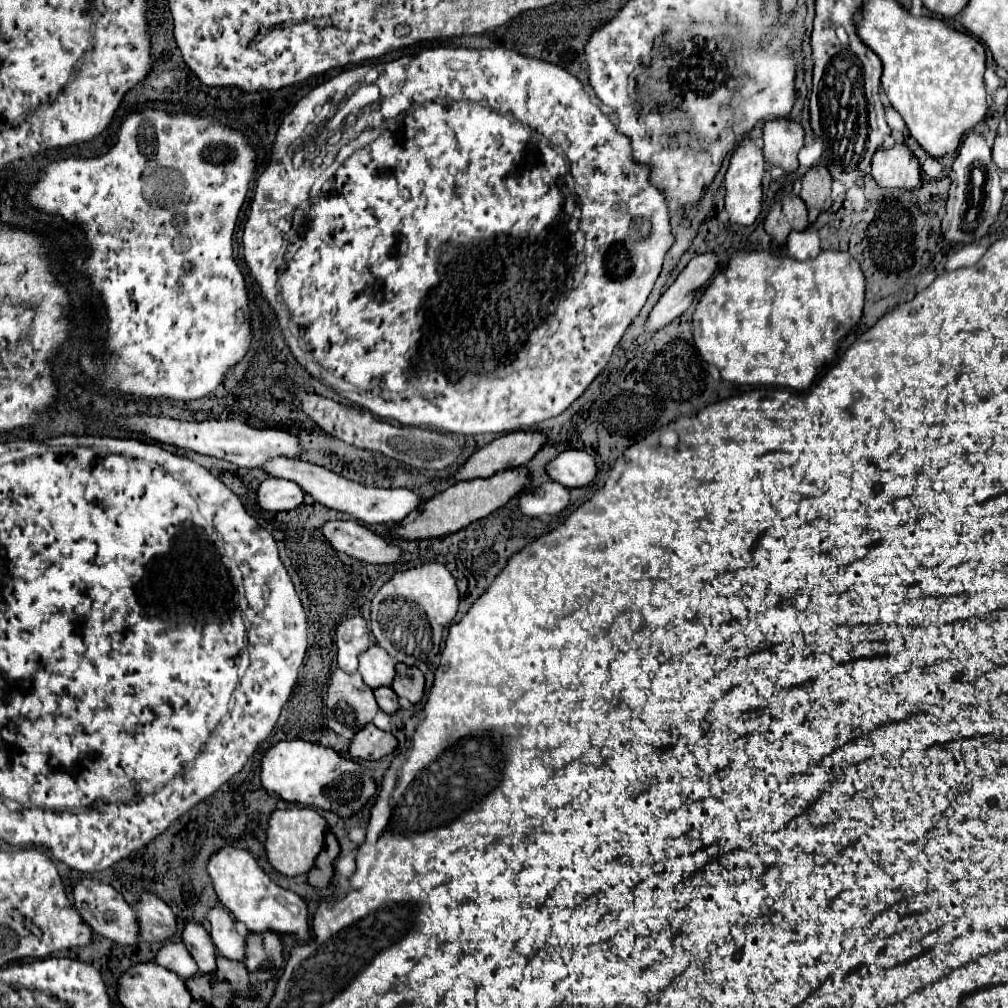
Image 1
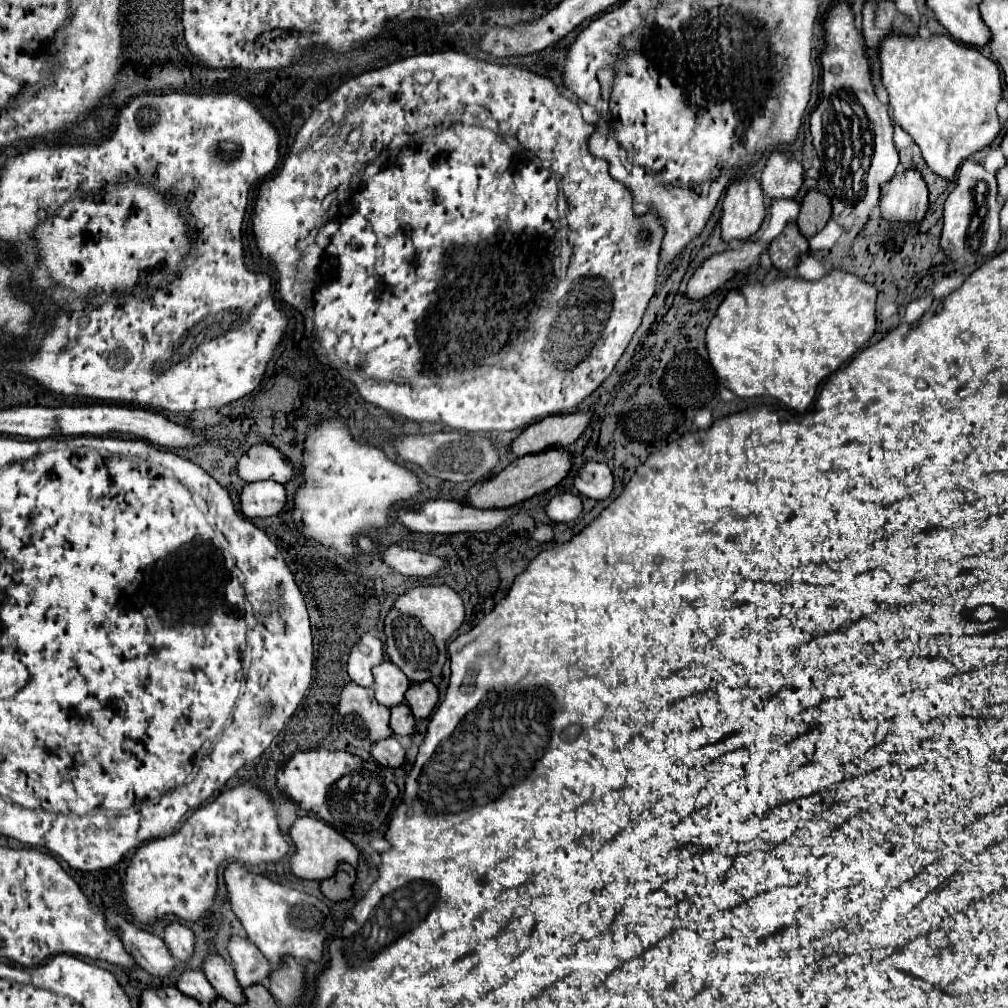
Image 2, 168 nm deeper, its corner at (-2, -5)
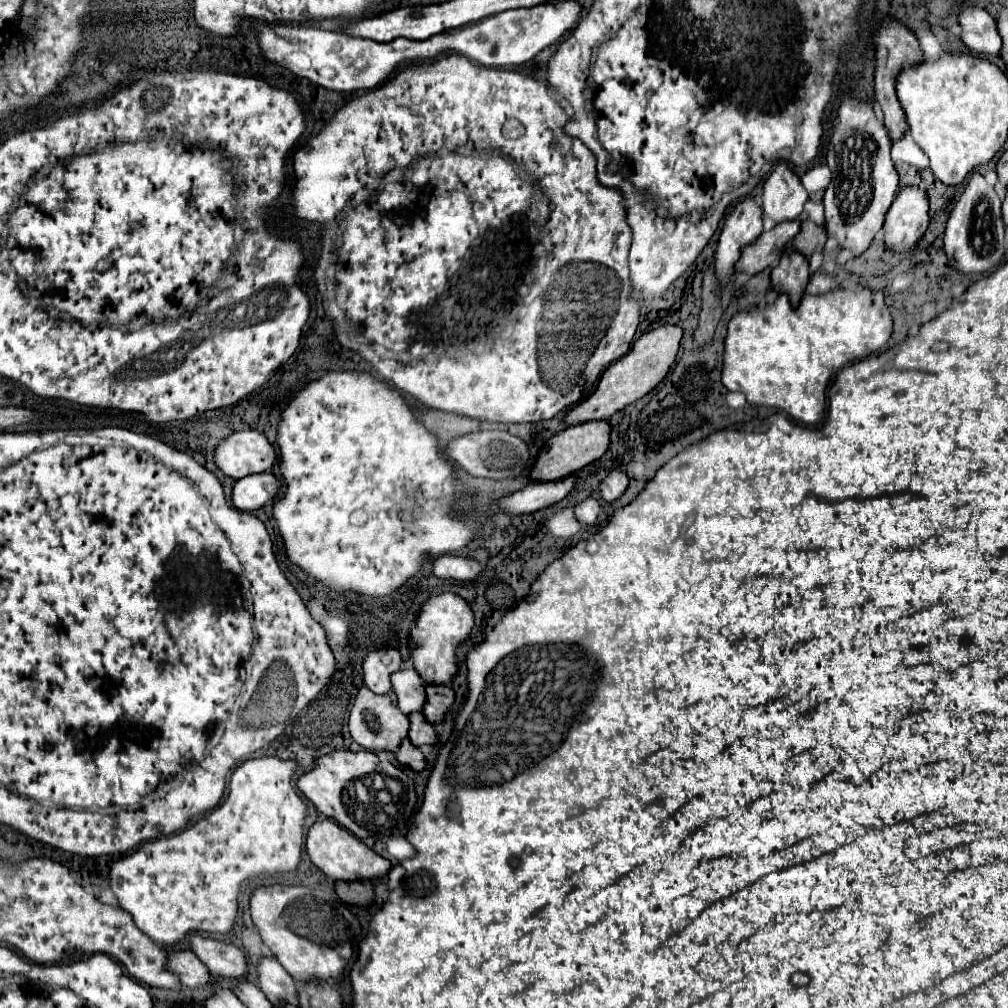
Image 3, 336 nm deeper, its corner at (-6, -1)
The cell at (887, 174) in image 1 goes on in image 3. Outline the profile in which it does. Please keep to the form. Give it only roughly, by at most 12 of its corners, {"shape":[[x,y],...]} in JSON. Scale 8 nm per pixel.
{"shape":[[904,187],[888,209],[884,243],[910,251],[928,229],[928,195]]}

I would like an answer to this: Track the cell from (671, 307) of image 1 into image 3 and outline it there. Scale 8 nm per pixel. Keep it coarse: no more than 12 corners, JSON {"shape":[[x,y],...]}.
{"shape":[[782,221],[742,249],[734,271],[756,275],[778,261],[800,231]]}

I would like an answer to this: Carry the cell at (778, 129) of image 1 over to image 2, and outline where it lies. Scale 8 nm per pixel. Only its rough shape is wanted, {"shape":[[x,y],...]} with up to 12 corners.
{"shape":[[774,151],[762,171],[768,199],[796,199],[800,161]]}

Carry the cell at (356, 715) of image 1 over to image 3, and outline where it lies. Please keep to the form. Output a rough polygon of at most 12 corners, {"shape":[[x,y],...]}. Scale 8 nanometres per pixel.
{"shape":[[360,687],[352,739],[366,751],[396,751],[408,717],[394,693]]}

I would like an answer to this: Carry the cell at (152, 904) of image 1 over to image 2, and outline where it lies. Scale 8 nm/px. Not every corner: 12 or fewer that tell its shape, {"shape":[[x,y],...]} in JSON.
{"shape":[[170,923],[164,941],[178,961],[190,961],[194,933]]}

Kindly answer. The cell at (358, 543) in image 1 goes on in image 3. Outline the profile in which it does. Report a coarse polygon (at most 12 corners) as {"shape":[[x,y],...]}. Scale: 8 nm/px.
{"shape":[[438,555],[432,573],[442,579],[470,581],[482,571],[474,559]]}

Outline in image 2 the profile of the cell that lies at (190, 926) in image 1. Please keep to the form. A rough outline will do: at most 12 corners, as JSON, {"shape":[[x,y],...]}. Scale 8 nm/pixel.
{"shape":[[220,955],[204,959],[204,975],[220,997],[244,1003],[236,973]]}

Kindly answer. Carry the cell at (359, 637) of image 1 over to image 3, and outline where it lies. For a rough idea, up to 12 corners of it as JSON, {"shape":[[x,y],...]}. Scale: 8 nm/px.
{"shape":[[392,647],[370,651],[362,663],[364,685],[392,691],[390,673],[402,657]]}

